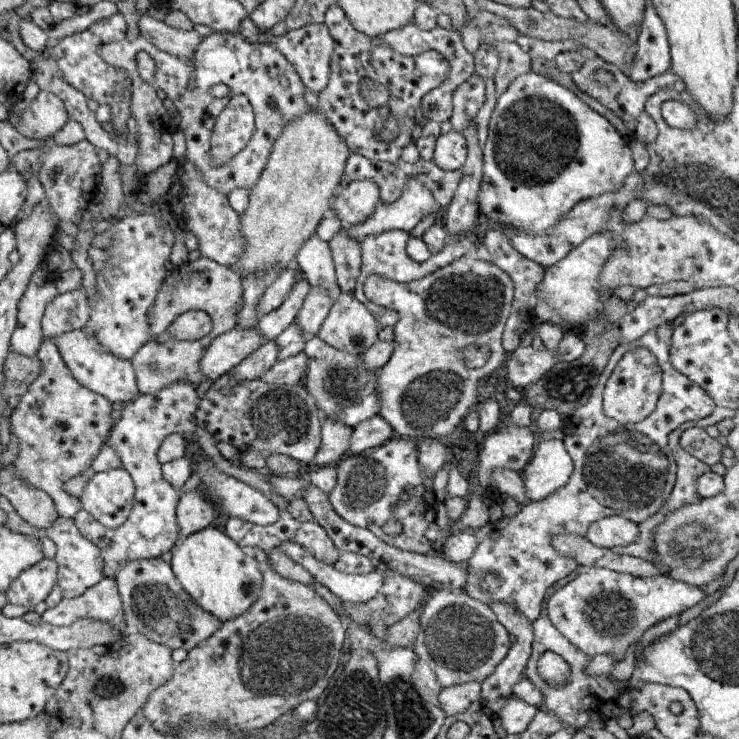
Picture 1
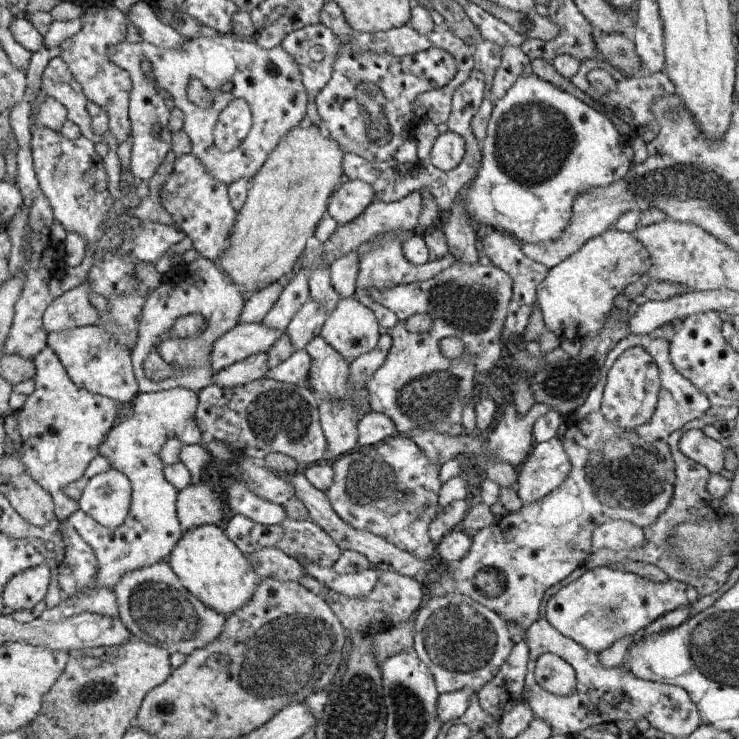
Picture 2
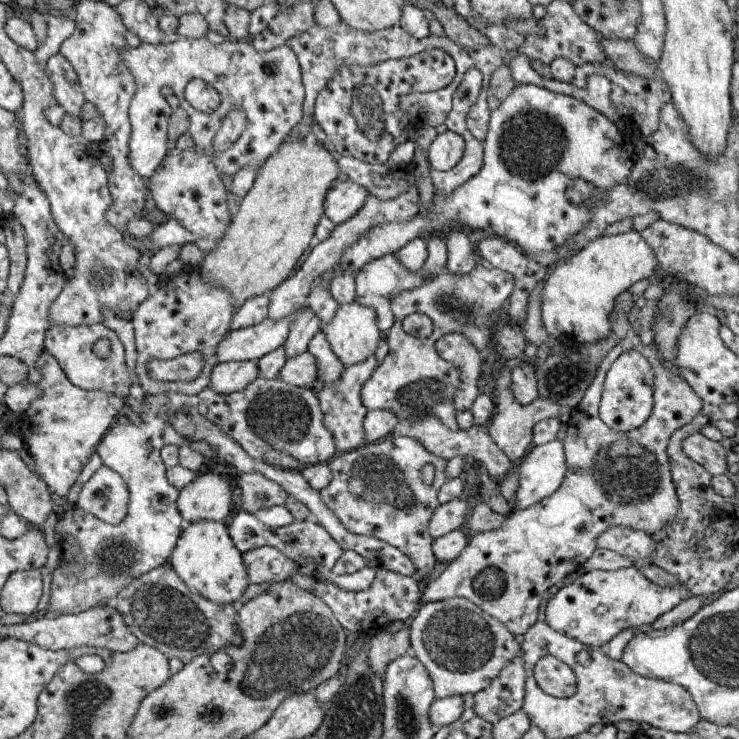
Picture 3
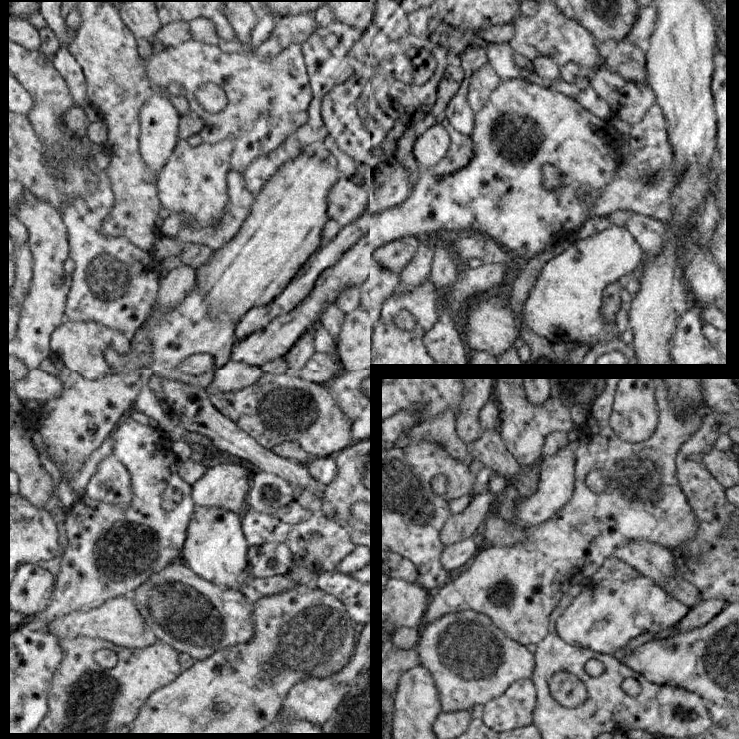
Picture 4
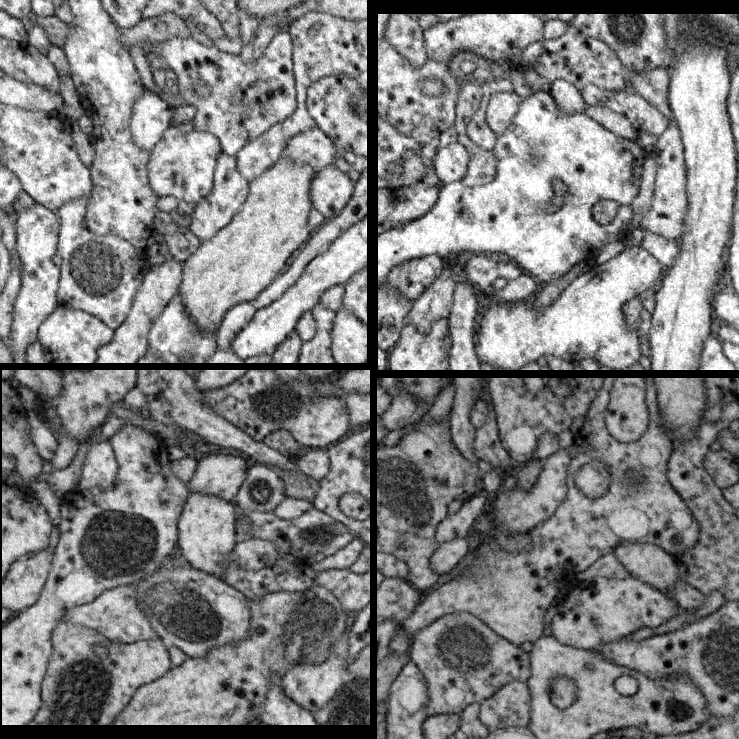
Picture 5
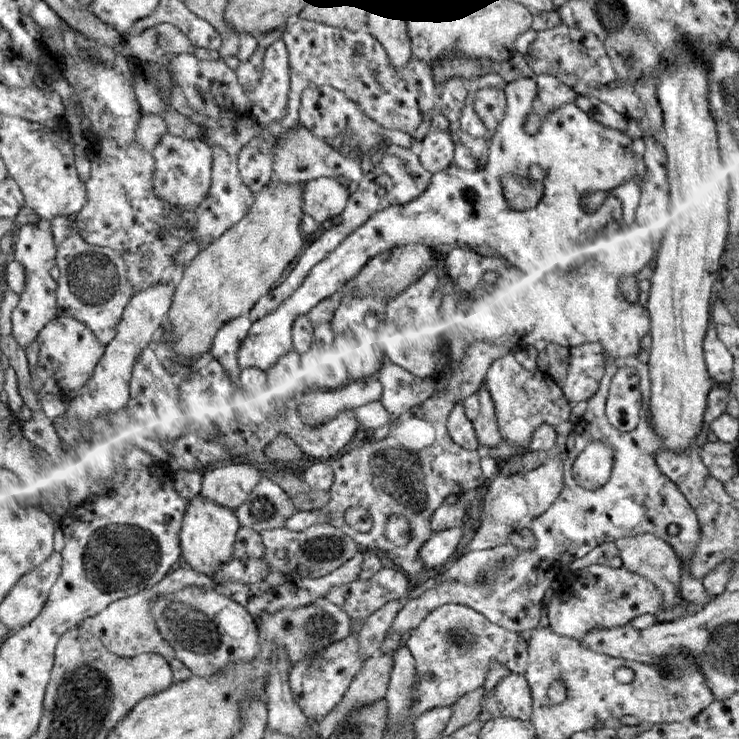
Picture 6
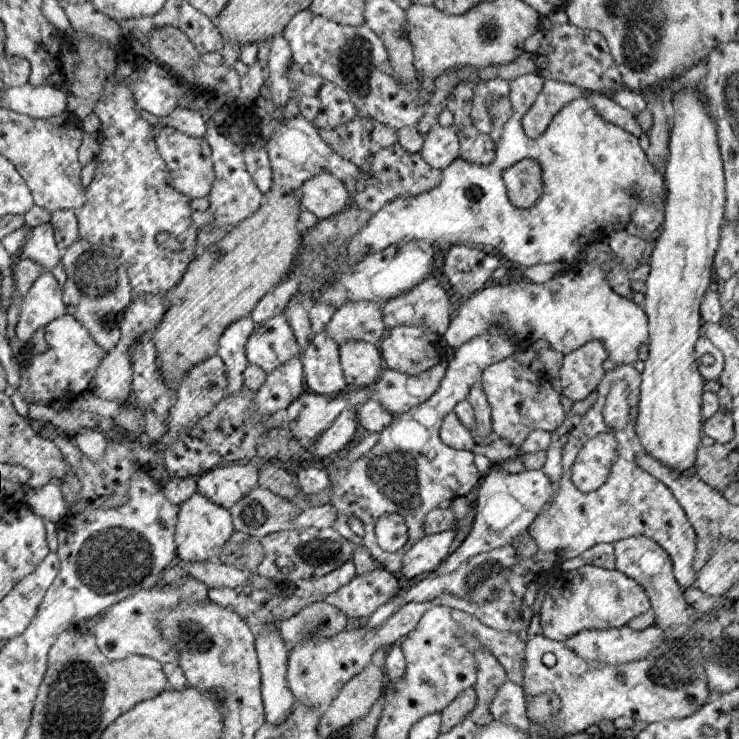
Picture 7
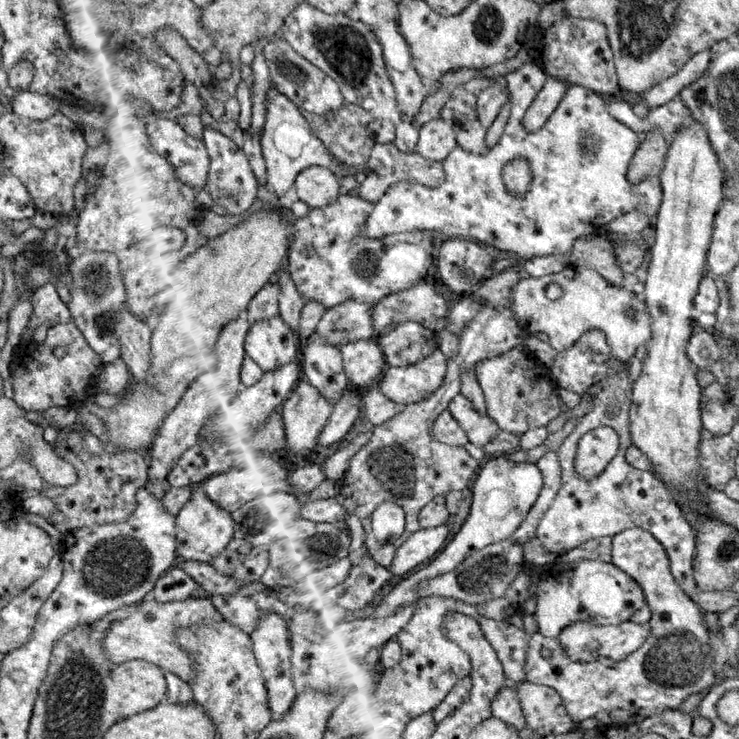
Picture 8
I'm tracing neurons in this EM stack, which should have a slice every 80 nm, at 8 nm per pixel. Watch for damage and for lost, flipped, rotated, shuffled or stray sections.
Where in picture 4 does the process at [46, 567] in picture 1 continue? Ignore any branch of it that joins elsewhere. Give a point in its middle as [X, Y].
[32, 592]

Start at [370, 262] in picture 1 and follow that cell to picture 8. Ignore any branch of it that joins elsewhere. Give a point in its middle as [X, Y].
[353, 321]

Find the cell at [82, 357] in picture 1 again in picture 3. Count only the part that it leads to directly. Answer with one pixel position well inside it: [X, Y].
[74, 346]

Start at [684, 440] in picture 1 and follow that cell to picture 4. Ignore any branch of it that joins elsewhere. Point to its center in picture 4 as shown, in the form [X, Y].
[724, 466]

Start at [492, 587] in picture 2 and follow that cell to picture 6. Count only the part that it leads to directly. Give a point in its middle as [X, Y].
[639, 499]

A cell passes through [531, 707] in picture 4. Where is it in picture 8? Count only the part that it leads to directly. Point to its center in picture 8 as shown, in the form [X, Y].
[507, 708]

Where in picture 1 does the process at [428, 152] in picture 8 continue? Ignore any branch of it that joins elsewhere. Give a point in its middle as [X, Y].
[451, 154]

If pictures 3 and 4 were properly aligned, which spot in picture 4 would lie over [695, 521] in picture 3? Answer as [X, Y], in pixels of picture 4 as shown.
[707, 530]

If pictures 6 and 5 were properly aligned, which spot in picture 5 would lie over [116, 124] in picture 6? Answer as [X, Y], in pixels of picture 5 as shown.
[118, 114]

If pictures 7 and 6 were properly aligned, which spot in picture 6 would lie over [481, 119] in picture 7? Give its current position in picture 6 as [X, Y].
[476, 122]

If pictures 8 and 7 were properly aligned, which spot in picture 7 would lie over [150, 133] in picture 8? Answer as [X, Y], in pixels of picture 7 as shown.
[153, 139]

